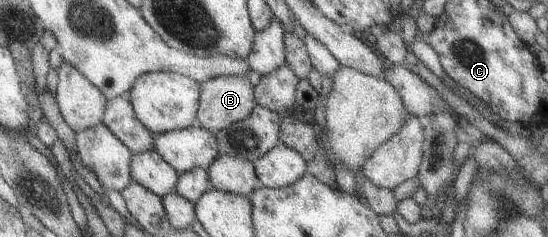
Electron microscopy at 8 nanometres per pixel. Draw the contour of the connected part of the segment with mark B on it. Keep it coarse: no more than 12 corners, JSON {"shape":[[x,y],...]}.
{"shape":[[246,75],[199,84],[193,125],[216,135],[248,117],[255,91]]}

